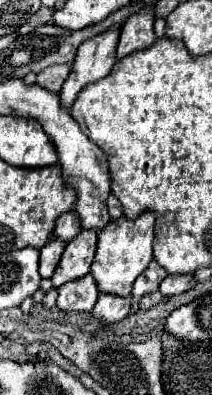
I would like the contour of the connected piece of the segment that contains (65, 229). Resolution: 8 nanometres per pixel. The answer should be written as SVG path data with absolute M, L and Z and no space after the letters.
M67 212L67 214L63 214L63 216L57 218L55 238L63 240L63 242L69 242L69 240L73 240L79 232L81 232L81 224L79 224L79 218L77 218L75 212Z

